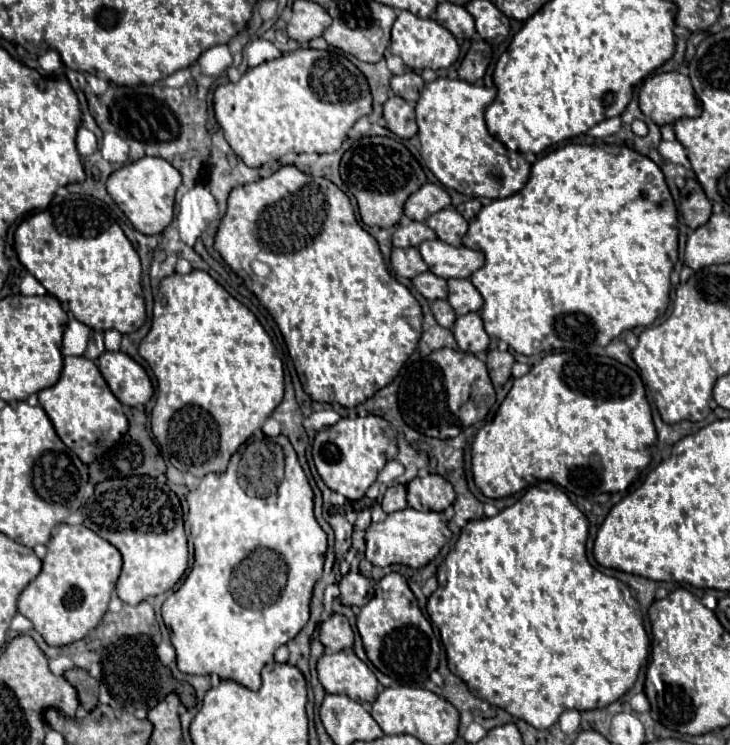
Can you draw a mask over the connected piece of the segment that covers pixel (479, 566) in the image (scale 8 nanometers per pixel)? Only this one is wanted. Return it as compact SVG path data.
M540 482L529 487L515 505L503 509L495 517L469 521L461 529L461 535L459 535L455 547L449 551L449 555L445 557L445 561L439 567L439 573L437 573L439 587L427 601L427 615L431 617L433 625L437 625L439 633L441 633L441 641L447 651L451 673L461 677L467 683L467 687L471 691L475 691L481 699L489 701L495 707L505 709L515 719L527 721L535 729L547 729L551 725L555 725L559 715L567 709L589 711L589 709L601 709L601 707L617 701L627 689L633 687L637 673L649 655L649 637L643 629L641 615L637 613L639 603L633 599L627 585L623 585L619 579L609 577L589 565L589 561L585 557L587 533L589 533L589 523L587 523L585 515L575 505L571 505L569 497L563 491L559 491L557 487L553 487L550 482Z

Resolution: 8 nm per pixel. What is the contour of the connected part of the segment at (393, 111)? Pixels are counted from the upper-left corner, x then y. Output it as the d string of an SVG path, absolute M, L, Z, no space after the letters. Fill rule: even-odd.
M401 97L387 99L387 103L383 107L383 119L387 121L387 129L393 131L401 139L409 139L409 137L413 137L417 133L415 111Z

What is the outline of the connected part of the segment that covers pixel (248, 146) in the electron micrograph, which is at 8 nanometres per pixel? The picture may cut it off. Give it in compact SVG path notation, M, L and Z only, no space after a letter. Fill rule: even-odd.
M297 49L249 69L237 83L217 87L215 119L231 149L247 167L261 167L287 153L333 153L353 123L371 113L365 77L339 51Z

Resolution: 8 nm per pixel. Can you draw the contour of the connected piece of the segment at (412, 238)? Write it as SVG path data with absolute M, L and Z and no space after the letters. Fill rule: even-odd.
M401 221L393 231L393 247L417 247L421 241L435 239L435 231L419 221Z

